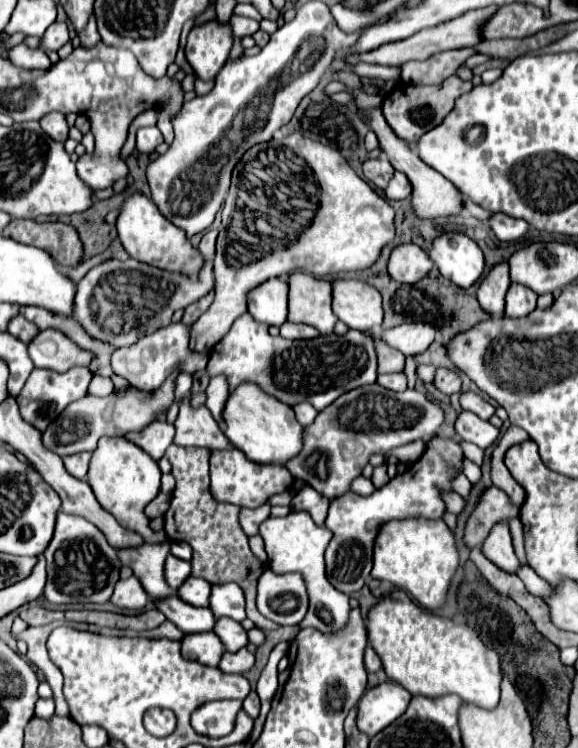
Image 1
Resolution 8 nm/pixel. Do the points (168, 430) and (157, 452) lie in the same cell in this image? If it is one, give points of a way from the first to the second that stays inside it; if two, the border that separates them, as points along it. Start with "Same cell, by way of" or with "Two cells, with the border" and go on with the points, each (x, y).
Same cell, by way of (164, 441)

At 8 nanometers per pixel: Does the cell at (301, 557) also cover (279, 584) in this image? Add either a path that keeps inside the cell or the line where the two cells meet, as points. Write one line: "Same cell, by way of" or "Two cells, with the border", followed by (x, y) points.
Two cells, with the border (269, 570), (278, 575), (298, 572), (301, 573), (301, 576), (304, 576), (309, 595), (309, 609), (307, 613)

